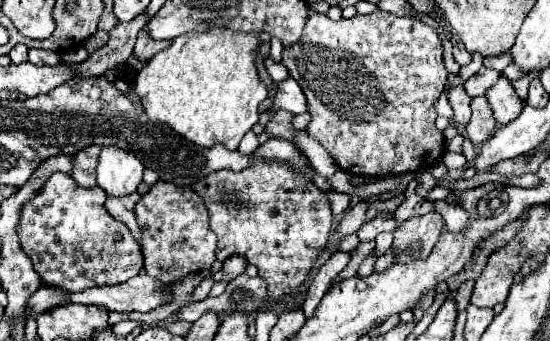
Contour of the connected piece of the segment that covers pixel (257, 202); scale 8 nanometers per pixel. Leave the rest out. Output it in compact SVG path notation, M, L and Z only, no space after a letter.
M256 160L252 163L252 168L244 168L240 172L218 170L214 174L208 174L206 178L198 180L192 190L204 198L206 208L210 212L210 228L218 234L216 258L224 262L232 254L246 256L248 264L254 264L258 268L258 276L268 282L266 306L274 306L274 302L282 294L294 292L304 282L308 282L320 254L326 248L332 230L332 210L328 196L318 190L312 182L292 172L286 162Z

